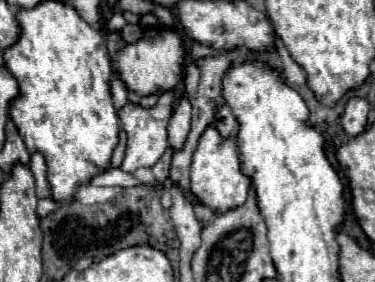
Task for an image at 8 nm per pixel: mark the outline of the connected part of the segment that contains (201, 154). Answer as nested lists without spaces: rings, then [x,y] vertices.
[[[209,126],[199,138],[199,146],[193,154],[191,162],[191,194],[205,206],[223,214],[227,210],[235,210],[243,206],[247,200],[251,180],[239,170],[239,154],[237,146],[231,138],[223,138],[215,126]]]

